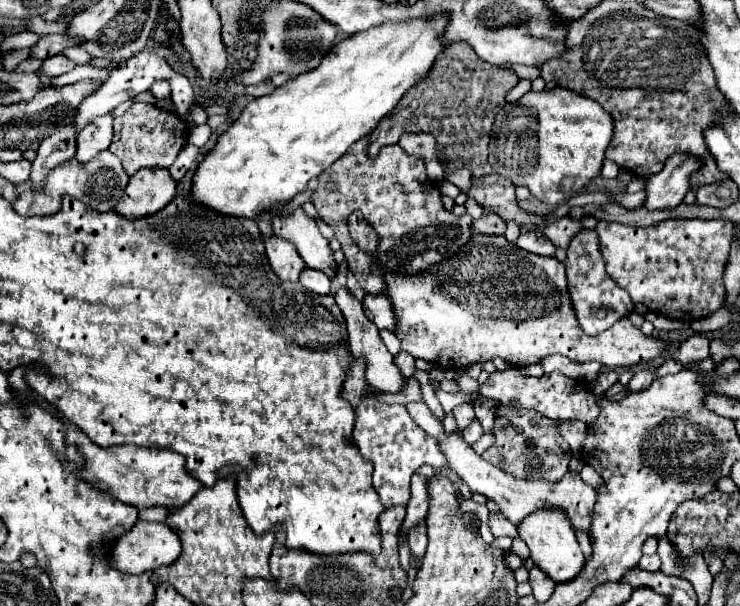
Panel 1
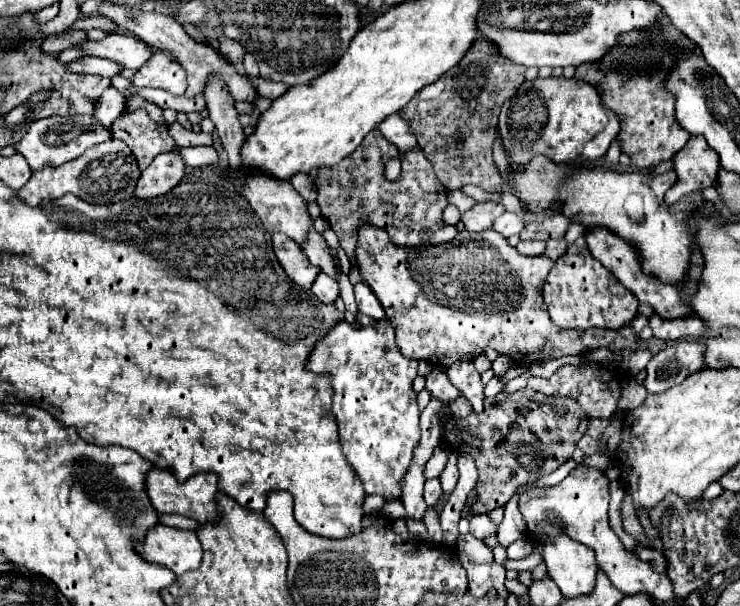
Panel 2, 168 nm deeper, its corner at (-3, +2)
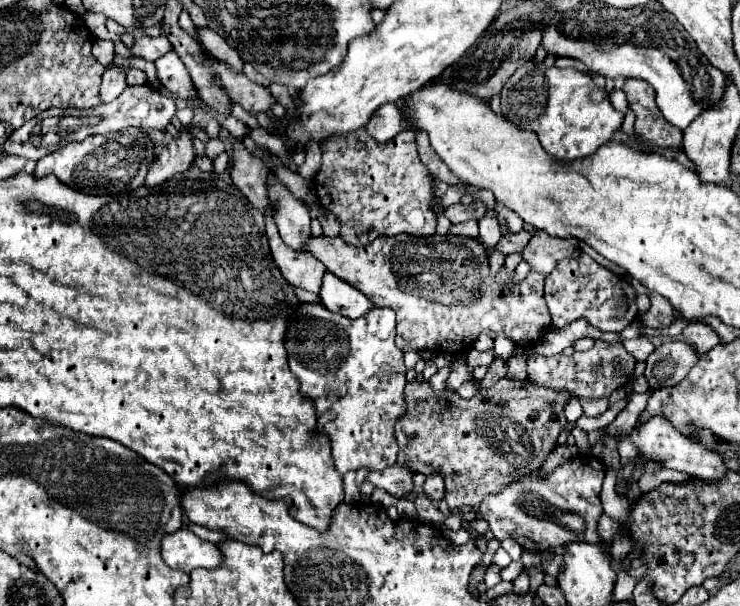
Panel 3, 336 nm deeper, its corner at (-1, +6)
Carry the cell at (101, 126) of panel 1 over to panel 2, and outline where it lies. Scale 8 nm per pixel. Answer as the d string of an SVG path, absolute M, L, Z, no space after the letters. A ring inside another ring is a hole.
M109 86L103 94L101 94L101 98L97 100L97 104L95 104L95 118L97 118L97 122L99 124L105 124L105 128L111 128L111 124L113 124L113 120L119 116L119 114L123 114L123 110L125 110L125 96L119 92L119 90L115 90L113 86Z

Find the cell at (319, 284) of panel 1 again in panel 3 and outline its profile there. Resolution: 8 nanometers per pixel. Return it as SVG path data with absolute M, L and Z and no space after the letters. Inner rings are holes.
M331 272L325 274L319 296L321 296L323 304L327 308L331 308L331 312L339 312L341 316L347 316L347 318L361 318L363 314L367 314L373 308L373 304L371 304L371 300L367 300L367 296L363 296L357 288L339 280Z

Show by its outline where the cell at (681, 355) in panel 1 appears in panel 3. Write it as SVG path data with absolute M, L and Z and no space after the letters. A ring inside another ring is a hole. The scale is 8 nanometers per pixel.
M667 342L649 354L645 376L651 388L675 386L687 376L687 372L695 366L695 362L697 354L695 348L691 348L691 344Z

